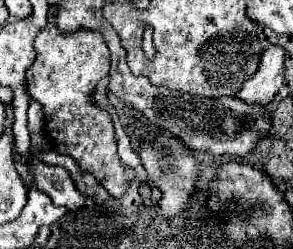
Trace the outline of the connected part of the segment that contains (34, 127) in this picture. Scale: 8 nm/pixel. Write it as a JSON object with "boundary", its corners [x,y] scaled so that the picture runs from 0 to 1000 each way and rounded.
{"boundary":[[[109,402],[92,450],[96,522],[106,534],[133,538],[150,514],[150,458],[143,426],[123,402]]]}

